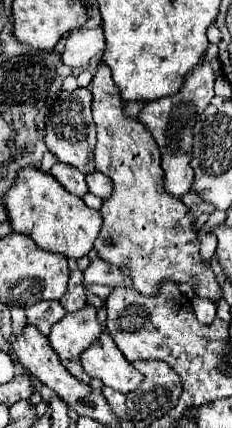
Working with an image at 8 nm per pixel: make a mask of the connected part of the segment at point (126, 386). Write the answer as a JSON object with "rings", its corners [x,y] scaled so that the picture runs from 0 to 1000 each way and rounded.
{"rings":[[[453,722],[418,727],[418,745],[444,769],[418,797],[384,815],[366,815],[366,825],[349,825],[341,834],[366,871],[435,886],[444,900],[530,923],[582,914],[616,890],[608,871],[591,871],[591,862],[556,843],[539,843],[530,825],[487,806],[470,773],[453,769]]]}

